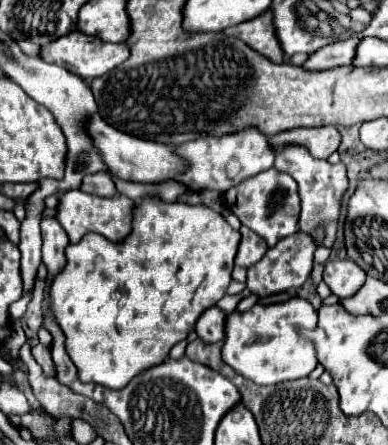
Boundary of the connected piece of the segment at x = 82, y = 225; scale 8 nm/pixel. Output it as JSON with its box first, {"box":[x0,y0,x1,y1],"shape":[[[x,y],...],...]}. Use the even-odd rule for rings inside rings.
{"box":[56,189,134,243],"shape":[[[70,189],[68,193],[64,193],[58,201],[56,207],[56,219],[58,223],[64,227],[64,231],[68,233],[70,243],[80,241],[86,233],[100,233],[104,237],[108,237],[110,241],[120,241],[130,233],[130,219],[132,219],[132,209],[134,209],[134,201],[128,199],[126,195],[114,195],[114,197],[96,197],[96,195],[88,195],[80,189]]]}

